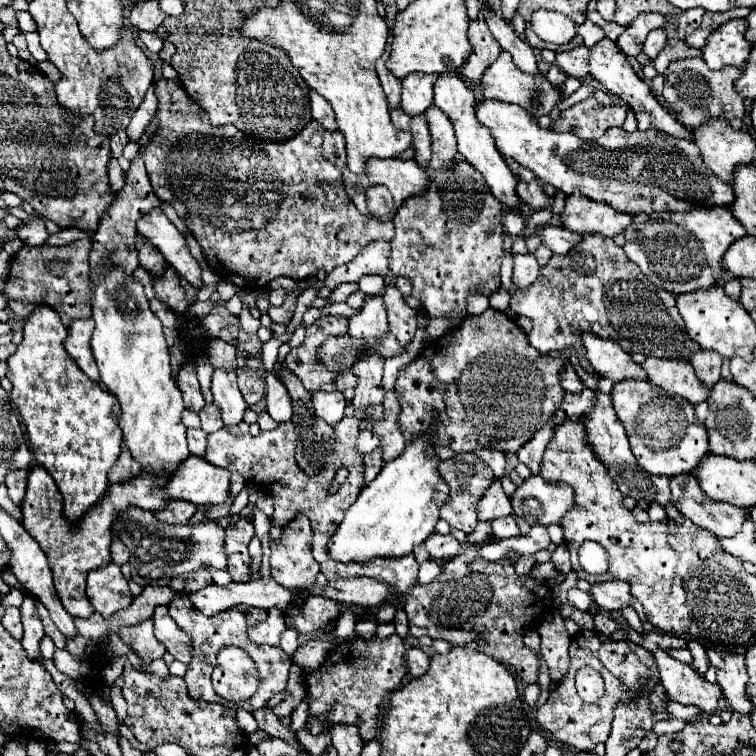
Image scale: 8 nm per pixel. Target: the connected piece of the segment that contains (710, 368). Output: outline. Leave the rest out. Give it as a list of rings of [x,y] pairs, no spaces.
[[[699,351],[691,357],[691,365],[695,373],[707,387],[713,387],[721,379],[721,361],[723,357],[711,351]]]

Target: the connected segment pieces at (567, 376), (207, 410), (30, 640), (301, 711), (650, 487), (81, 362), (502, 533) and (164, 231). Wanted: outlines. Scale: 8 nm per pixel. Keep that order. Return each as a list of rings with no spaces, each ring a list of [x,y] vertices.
[[[567,365],[563,369],[563,373],[559,373],[559,381],[561,381],[565,391],[571,391],[571,393],[581,393],[583,391],[583,383],[579,381],[579,377],[577,377],[577,373],[571,365]]]
[[[207,403],[207,405],[203,407],[203,411],[199,413],[199,419],[201,419],[203,431],[207,431],[207,433],[219,431],[219,429],[223,427],[221,417],[219,417],[219,407],[217,407],[215,403]]]
[[[25,593],[25,601],[21,605],[21,621],[23,621],[23,629],[25,629],[25,635],[21,639],[21,645],[27,653],[27,657],[31,657],[31,661],[37,661],[39,659],[39,643],[43,639],[43,623],[37,615],[37,609],[35,609],[35,603],[37,599],[29,593]]]
[[[303,699],[301,705],[291,713],[291,727],[289,727],[291,733],[301,731],[305,727],[305,723],[307,723],[307,701]]]
[[[595,389],[595,409],[587,411],[583,415],[583,423],[587,429],[587,443],[591,445],[591,449],[595,449],[595,455],[599,457],[599,461],[603,461],[603,465],[607,467],[607,471],[611,473],[611,479],[617,483],[619,491],[627,497],[633,497],[635,501],[641,503],[661,503],[667,505],[671,501],[671,491],[669,491],[669,479],[663,475],[651,475],[643,469],[639,469],[639,463],[635,461],[631,449],[629,449],[629,441],[625,435],[623,425],[619,423],[615,409],[611,405],[611,397],[601,393],[599,389]]]
[[[91,319],[71,321],[69,333],[67,333],[63,345],[65,345],[67,353],[71,355],[71,359],[83,369],[83,373],[87,373],[93,381],[99,381],[99,369],[95,365],[95,359],[91,359],[91,347],[89,347],[93,327],[95,327],[95,321],[91,321]]]
[[[513,515],[503,517],[503,519],[495,519],[495,521],[491,521],[491,525],[493,525],[493,533],[495,533],[495,537],[499,537],[499,539],[509,539],[509,537],[517,537],[517,535],[521,535]]]
[[[153,209],[137,221],[137,231],[147,237],[165,257],[169,265],[177,269],[177,273],[193,285],[195,291],[203,287],[201,265],[193,259],[185,237],[177,231],[177,227],[167,219],[161,209]]]

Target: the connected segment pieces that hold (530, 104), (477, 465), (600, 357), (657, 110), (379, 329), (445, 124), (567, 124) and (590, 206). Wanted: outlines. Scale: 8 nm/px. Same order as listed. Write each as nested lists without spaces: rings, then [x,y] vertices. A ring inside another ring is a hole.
[[[501,51],[497,61],[483,73],[481,77],[481,85],[475,85],[473,81],[461,77],[465,81],[465,85],[469,85],[469,89],[479,89],[483,91],[485,99],[499,99],[499,101],[505,101],[505,103],[517,103],[521,105],[523,109],[527,109],[529,113],[533,113],[535,117],[543,117],[543,115],[549,115],[555,105],[563,99],[563,93],[549,83],[549,79],[543,75],[543,73],[535,73],[535,75],[529,75],[529,73],[523,73],[513,61],[511,61],[511,55],[507,51]],[[539,93],[541,95],[541,101],[535,101],[533,95]]]
[[[457,453],[447,461],[439,463],[439,475],[447,481],[449,485],[449,499],[445,501],[443,509],[439,511],[441,519],[445,519],[451,527],[461,529],[463,533],[473,533],[475,525],[477,525],[477,503],[481,499],[481,495],[485,493],[485,489],[491,485],[491,481],[495,479],[491,473],[491,467],[487,463],[483,463],[475,453]]]
[[[585,333],[583,343],[587,349],[587,359],[599,377],[607,377],[613,383],[623,379],[647,379],[643,367],[637,365],[619,345],[615,345],[615,341],[603,341],[591,333]]]
[[[603,39],[597,45],[589,47],[591,55],[589,55],[589,67],[591,67],[591,75],[611,93],[617,95],[629,109],[633,109],[635,119],[637,119],[637,129],[639,131],[647,131],[647,129],[659,129],[665,131],[673,137],[685,139],[693,143],[693,129],[681,125],[679,121],[675,121],[675,117],[655,99],[653,91],[649,89],[649,85],[635,73],[635,69],[631,67],[631,63],[627,61],[627,57],[617,49],[617,45],[611,39]]]
[[[381,295],[367,297],[363,307],[349,317],[349,335],[355,339],[365,339],[367,345],[373,345],[375,339],[387,333],[387,329],[387,313]]]
[[[435,105],[431,109],[427,109],[423,115],[429,125],[431,149],[433,149],[429,167],[431,169],[451,167],[455,163],[455,155],[457,155],[457,141],[455,141],[455,131],[453,131],[449,117]]]
[[[589,97],[561,111],[559,119],[553,123],[553,129],[561,133],[569,131],[585,141],[595,141],[607,129],[623,125],[623,121],[625,121],[625,109],[621,105],[601,107],[601,103],[595,97]]]
[[[575,193],[565,199],[565,211],[559,219],[569,231],[581,235],[599,233],[603,237],[615,237],[631,225],[633,215],[619,213],[605,203],[597,203]]]

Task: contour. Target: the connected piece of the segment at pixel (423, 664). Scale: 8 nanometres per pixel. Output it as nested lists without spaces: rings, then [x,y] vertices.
[[[413,647],[407,651],[407,665],[409,665],[411,677],[421,677],[429,667],[429,657],[425,651]]]

